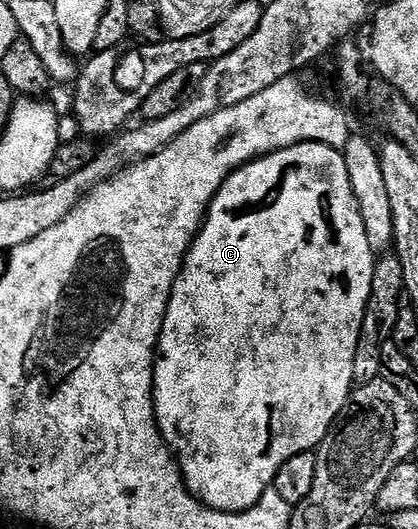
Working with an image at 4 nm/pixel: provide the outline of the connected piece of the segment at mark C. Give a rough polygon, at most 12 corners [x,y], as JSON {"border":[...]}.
{"border":[[338,147],[223,182],[159,334],[187,490],[249,511],[356,386]]}

